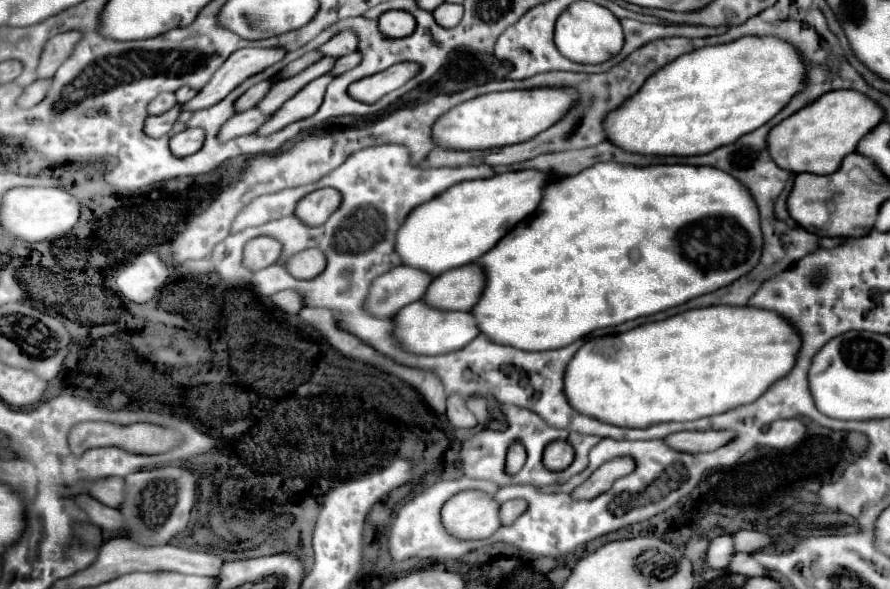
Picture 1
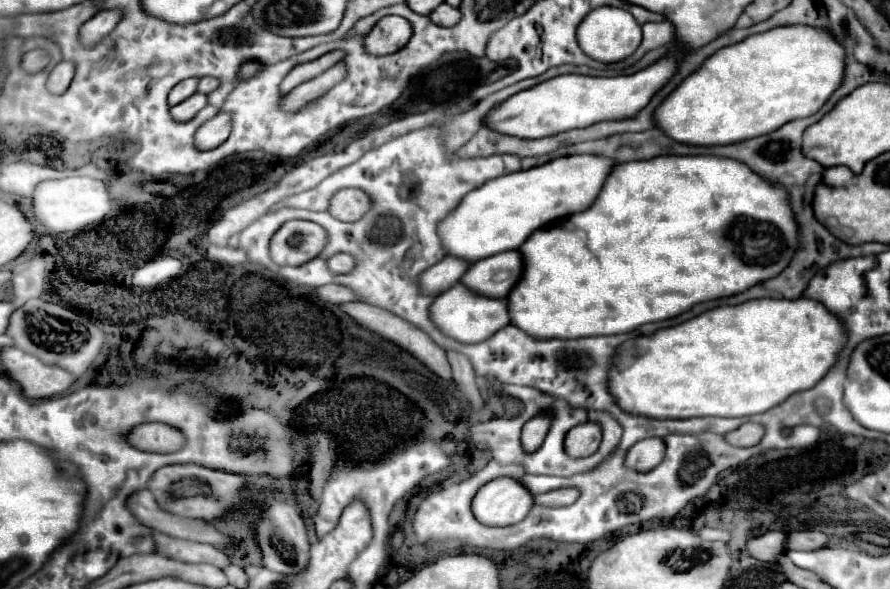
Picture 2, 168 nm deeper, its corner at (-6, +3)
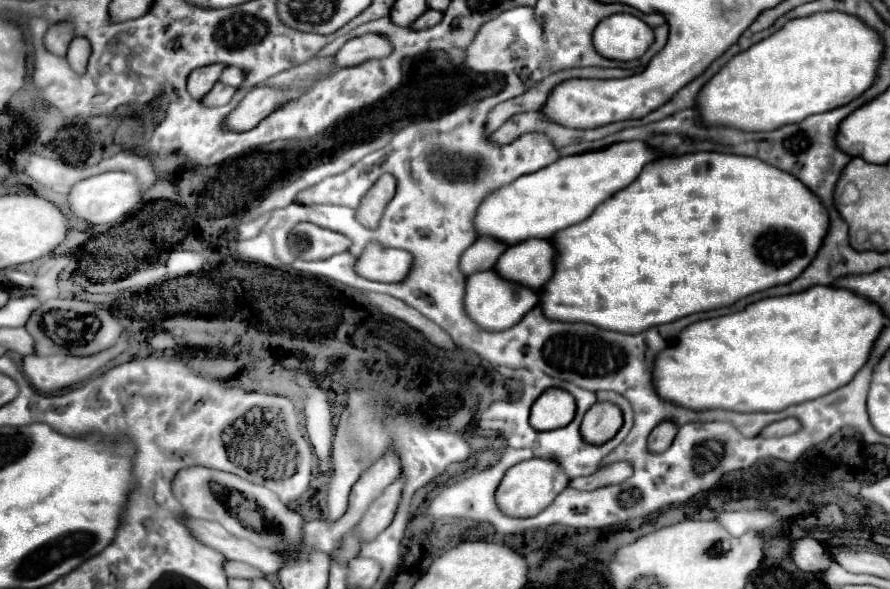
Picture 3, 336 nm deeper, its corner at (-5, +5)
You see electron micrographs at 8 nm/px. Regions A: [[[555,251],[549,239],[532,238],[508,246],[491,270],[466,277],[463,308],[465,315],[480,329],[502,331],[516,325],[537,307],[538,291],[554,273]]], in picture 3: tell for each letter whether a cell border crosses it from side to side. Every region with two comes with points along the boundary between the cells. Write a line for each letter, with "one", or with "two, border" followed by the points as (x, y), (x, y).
A: two, border (490, 270), (495, 271), (505, 279), (536, 290)

